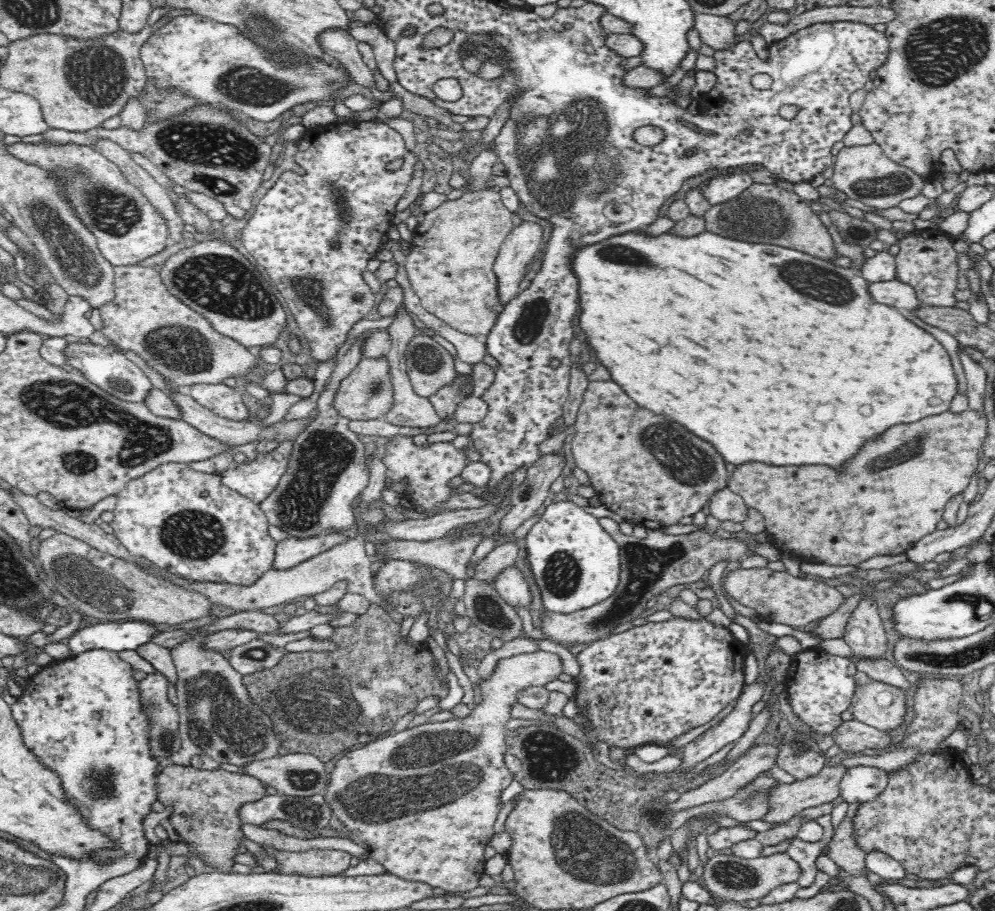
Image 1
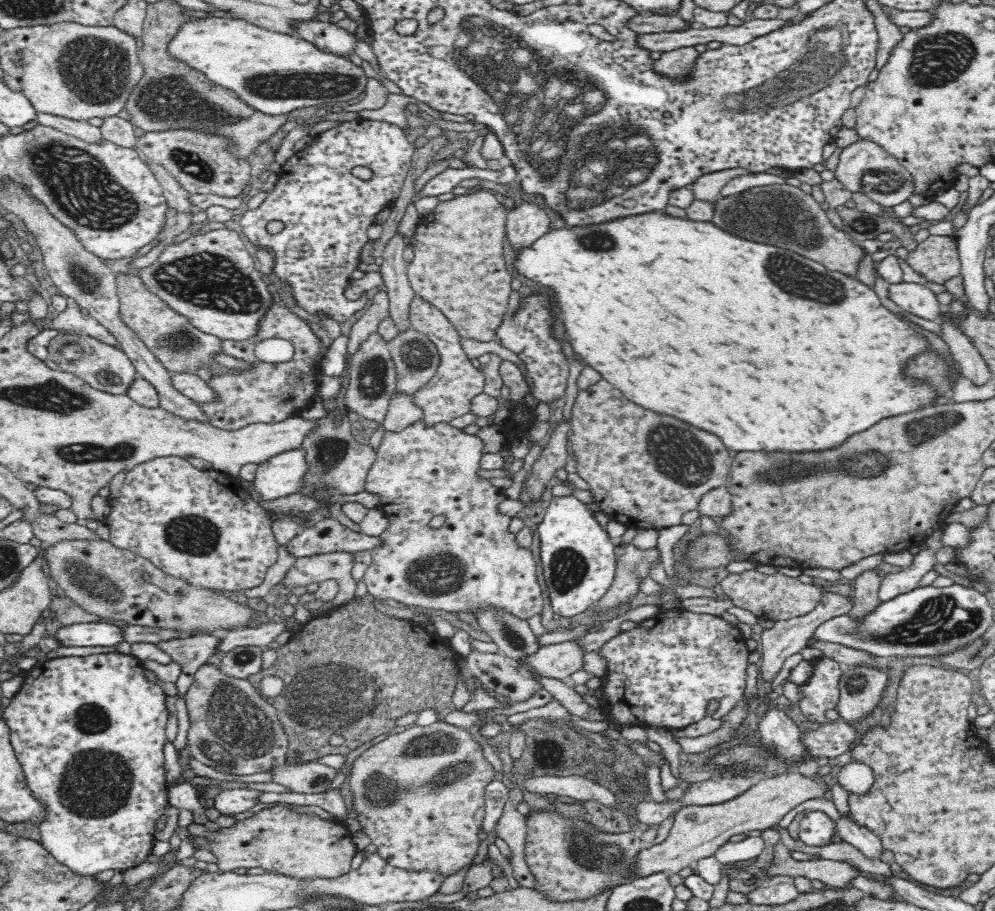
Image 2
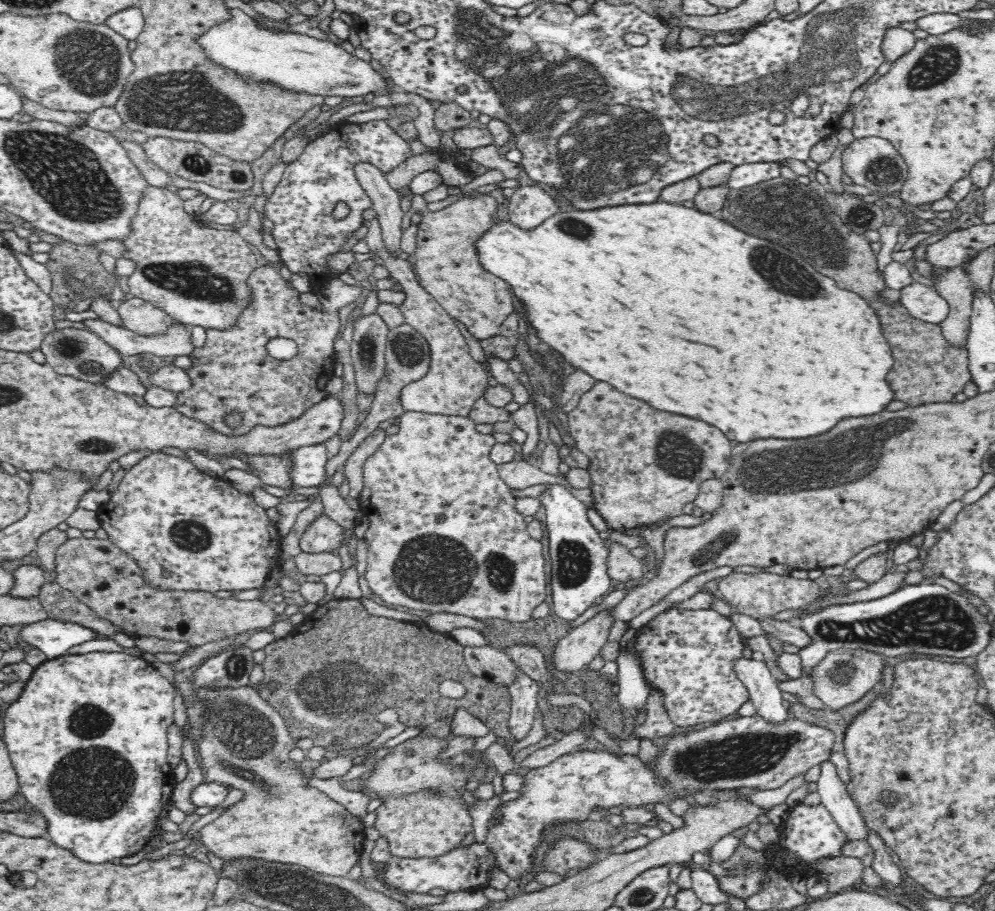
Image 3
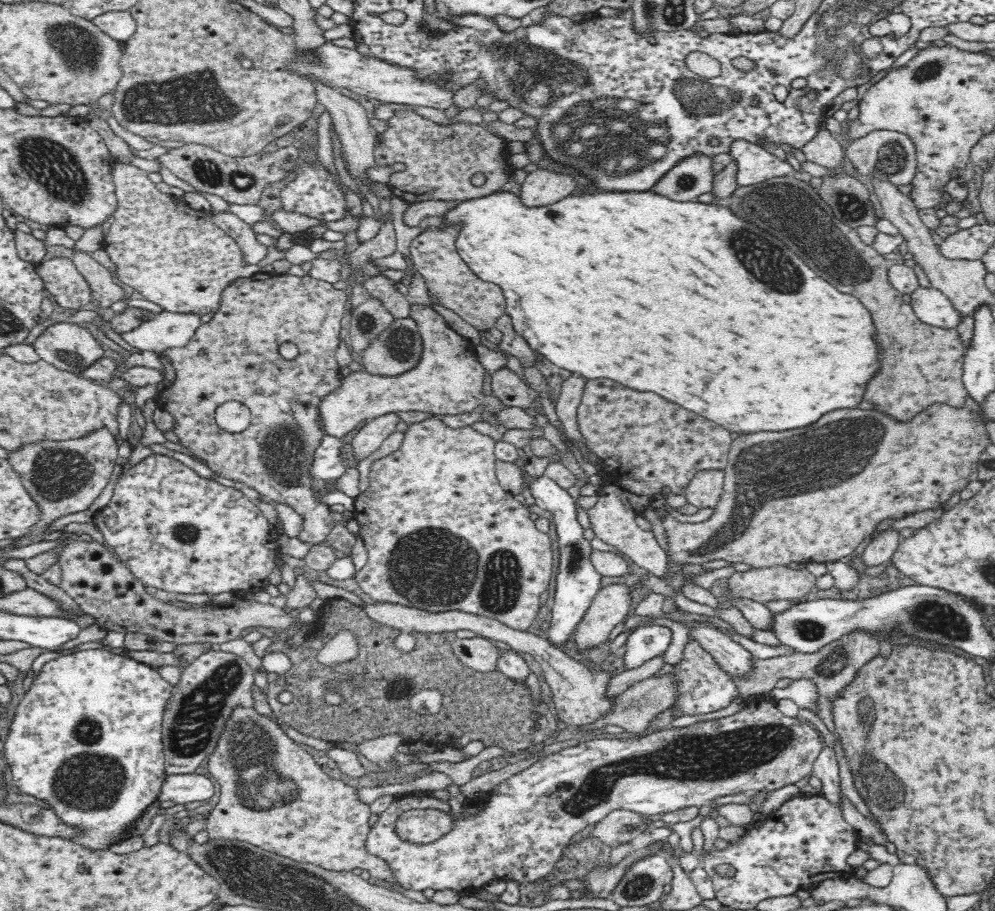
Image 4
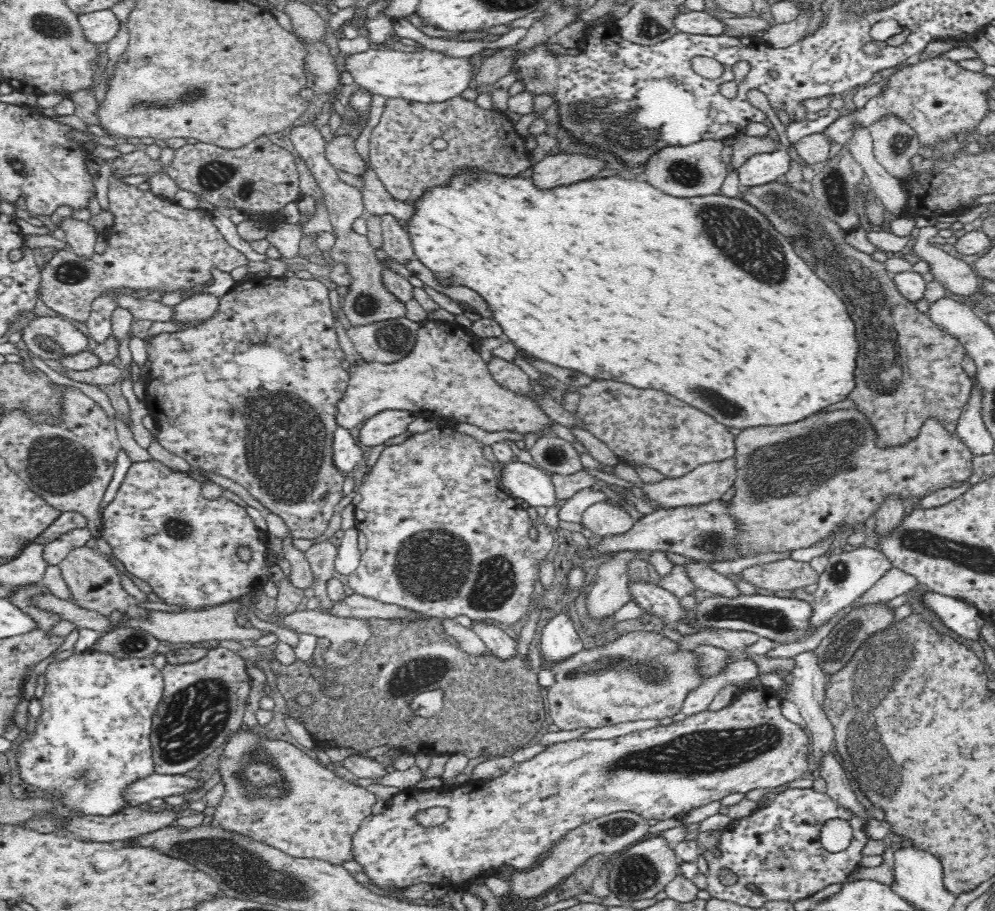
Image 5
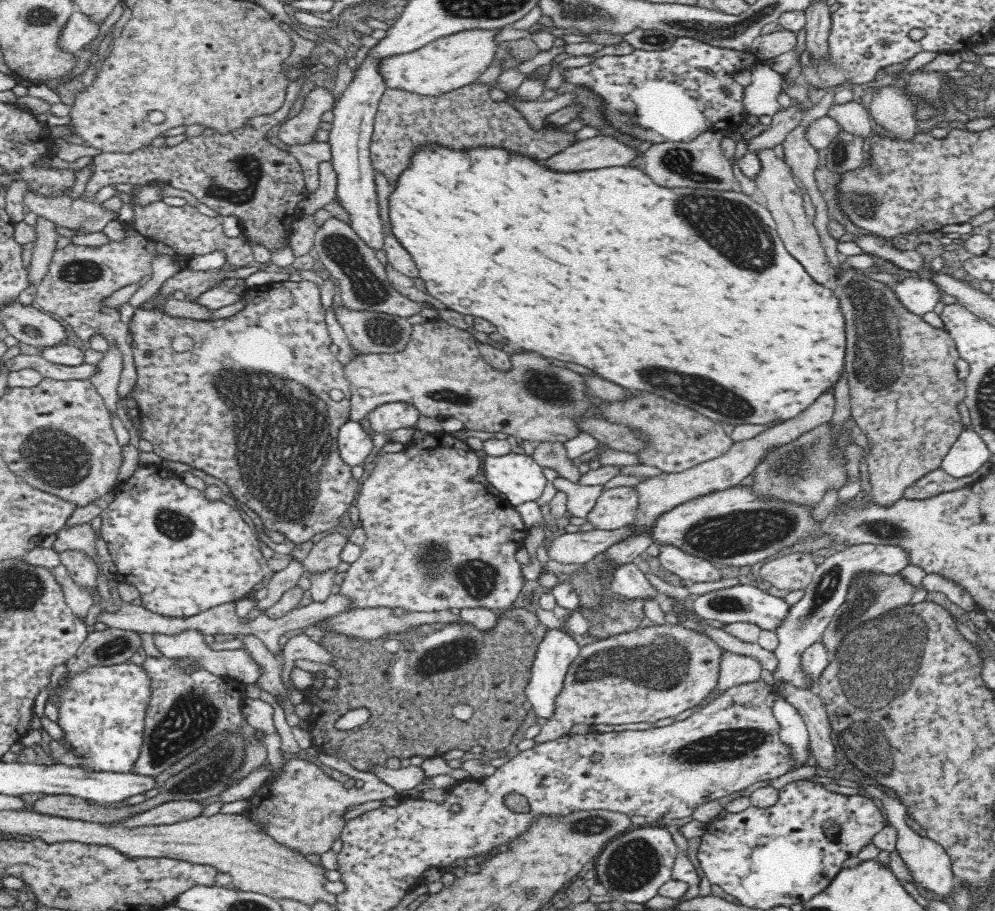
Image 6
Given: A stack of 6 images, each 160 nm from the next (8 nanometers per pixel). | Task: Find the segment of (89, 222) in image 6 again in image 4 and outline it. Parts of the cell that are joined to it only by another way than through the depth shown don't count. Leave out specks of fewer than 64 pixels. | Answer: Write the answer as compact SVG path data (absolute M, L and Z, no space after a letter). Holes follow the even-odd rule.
M72 248L68 254L73 263L84 275L91 288L91 298L98 300L100 306L108 308L116 301L124 301L130 309L138 311L139 322L146 322L153 318L150 313L129 304L130 298L125 297L124 289L112 281L112 274L102 264L96 261L90 252Z

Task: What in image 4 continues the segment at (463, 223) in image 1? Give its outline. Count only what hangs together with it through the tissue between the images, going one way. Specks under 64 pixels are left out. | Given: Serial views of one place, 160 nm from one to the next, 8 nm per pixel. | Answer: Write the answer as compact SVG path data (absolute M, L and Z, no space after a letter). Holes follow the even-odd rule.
M433 220L429 228L411 242L412 264L438 302L454 310L476 329L485 331L493 328L499 317L504 315L504 294L496 284L480 282L480 278L464 263L455 245L458 230L458 225L440 227L439 221Z

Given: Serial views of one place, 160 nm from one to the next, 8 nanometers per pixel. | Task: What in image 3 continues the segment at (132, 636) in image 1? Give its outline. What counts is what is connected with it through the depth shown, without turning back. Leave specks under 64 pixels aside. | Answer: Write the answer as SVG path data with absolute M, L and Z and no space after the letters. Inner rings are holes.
M46 617L40 622L24 624L18 631L20 640L38 648L48 659L64 656L76 644L88 642L98 633L82 625Z

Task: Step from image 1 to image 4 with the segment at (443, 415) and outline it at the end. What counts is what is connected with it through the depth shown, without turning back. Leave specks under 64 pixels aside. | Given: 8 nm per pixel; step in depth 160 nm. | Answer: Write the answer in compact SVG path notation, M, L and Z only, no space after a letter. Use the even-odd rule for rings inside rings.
M411 306L411 312L416 314L416 323L422 340L422 355L419 362L411 370L405 371L398 375L374 375L366 372L351 372L349 376L342 379L340 388L334 390L324 398L319 409L319 420L325 434L331 434L342 438L348 432L354 430L362 420L372 421L376 417L397 412L430 412L430 414L466 414L472 413L479 409L478 421L488 422L492 425L500 425L501 420L497 416L505 409L512 408L504 405L496 395L485 395L484 392L484 366L475 356L475 346L468 339L461 338L455 332L446 320L438 315L430 307Z

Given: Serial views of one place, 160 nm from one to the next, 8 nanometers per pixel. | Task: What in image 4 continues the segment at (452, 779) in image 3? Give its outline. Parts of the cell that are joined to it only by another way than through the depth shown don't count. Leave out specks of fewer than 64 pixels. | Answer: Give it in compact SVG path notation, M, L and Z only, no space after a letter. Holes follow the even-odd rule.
M414 809L398 818L396 833L410 842L432 842L453 828L453 818L436 809Z

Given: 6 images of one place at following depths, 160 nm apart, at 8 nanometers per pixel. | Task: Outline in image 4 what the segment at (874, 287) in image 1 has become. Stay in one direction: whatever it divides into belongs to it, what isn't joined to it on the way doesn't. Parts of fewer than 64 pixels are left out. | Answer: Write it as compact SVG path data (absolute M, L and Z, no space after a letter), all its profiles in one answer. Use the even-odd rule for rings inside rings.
M918 287L911 294L911 305L921 322L943 330L956 330L964 320L951 300L934 287Z

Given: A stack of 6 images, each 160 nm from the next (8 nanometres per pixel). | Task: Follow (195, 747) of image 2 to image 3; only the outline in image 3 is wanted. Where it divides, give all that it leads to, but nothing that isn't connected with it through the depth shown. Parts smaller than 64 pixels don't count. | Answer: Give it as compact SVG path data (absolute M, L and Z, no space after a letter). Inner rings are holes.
M248 685L240 688L216 689L215 691L202 689L197 696L201 700L205 700L205 704L211 710L207 718L207 723L205 724L204 736L199 740L199 744L197 745L197 756L200 766L203 768L204 777L208 778L208 782L221 782L230 788L241 790L244 796L237 803L226 808L226 811L221 816L218 816L216 820L210 822L210 824L206 824L200 830L200 836L202 837L200 840L202 840L204 846L207 846L208 849L212 850L216 856L219 856L224 861L230 861L230 858L261 858L272 863L280 862L306 867L309 870L317 872L319 875L329 874L335 877L348 876L348 872L361 862L363 844L366 840L364 824L362 820L356 818L356 816L353 816L346 810L343 804L335 802L326 793L322 793L316 787L308 785L310 779L308 777L308 770L304 769L304 766L300 765L300 763L290 759L290 755L288 755L289 752L292 752L296 748L296 740L289 732L283 716L266 699L262 698L256 690Z

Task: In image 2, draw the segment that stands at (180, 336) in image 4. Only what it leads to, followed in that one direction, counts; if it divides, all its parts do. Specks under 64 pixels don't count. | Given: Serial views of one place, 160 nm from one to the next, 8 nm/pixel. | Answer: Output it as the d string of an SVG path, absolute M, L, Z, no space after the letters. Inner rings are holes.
M67 297L68 306L64 312L58 314L54 320L42 319L38 322L40 330L54 329L58 332L76 332L78 335L87 335L96 338L108 345L121 349L120 342L102 324L98 323L92 315L83 314L79 304L73 298Z

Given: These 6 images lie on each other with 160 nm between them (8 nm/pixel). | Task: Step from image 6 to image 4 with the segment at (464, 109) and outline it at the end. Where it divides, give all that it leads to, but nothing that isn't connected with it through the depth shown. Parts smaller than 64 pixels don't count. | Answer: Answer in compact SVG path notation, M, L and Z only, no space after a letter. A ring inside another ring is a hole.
M413 108L396 109L386 121L389 126L375 136L374 162L382 167L398 166L392 170L386 184L394 195L410 204L427 200L460 201L480 198L484 194L500 190L506 182L512 180L515 167L509 162L511 153L508 142L494 134L488 122L443 125L419 115ZM477 173L482 173L484 180L474 185L471 180Z

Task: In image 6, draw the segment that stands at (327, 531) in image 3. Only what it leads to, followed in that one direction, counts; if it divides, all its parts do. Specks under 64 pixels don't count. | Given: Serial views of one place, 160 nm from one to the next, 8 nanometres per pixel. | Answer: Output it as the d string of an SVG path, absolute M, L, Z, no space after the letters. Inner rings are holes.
M284 281L271 282L262 286L248 288L243 294L246 298L246 307L230 318L209 319L208 321L194 321L190 318L176 318L166 314L161 310L160 304L156 304L152 309L146 309L138 306L134 310L132 319L128 323L129 334L131 335L131 346L133 349L134 366L136 366L137 380L132 391L126 397L120 397L120 405L132 399L138 405L138 424L136 428L139 438L148 440L152 443L153 453L160 460L170 462L184 463L195 469L204 471L204 473L218 478L228 486L229 492L234 500L238 500L240 504L245 504L248 508L256 512L262 526L270 532L279 531L287 541L294 544L302 544L308 542L315 534L326 532L327 530L338 529L342 518L348 515L354 497L359 492L361 480L353 477L351 468L340 457L337 448L337 434L339 428L349 421L349 401L351 400L351 389L347 378L344 376L344 365L338 362L336 356L330 352L330 345L333 344L327 323L325 322L325 311L320 303L320 289L311 281ZM160 322L160 340L152 340L152 326L156 326ZM176 336L190 336L194 340L194 348L190 352L186 352L186 356L190 356L190 360L198 360L200 362L186 362L188 358L184 358L184 354L178 352L178 362L170 360L171 342ZM332 390L340 390L344 393L342 400L332 400L330 392Z

